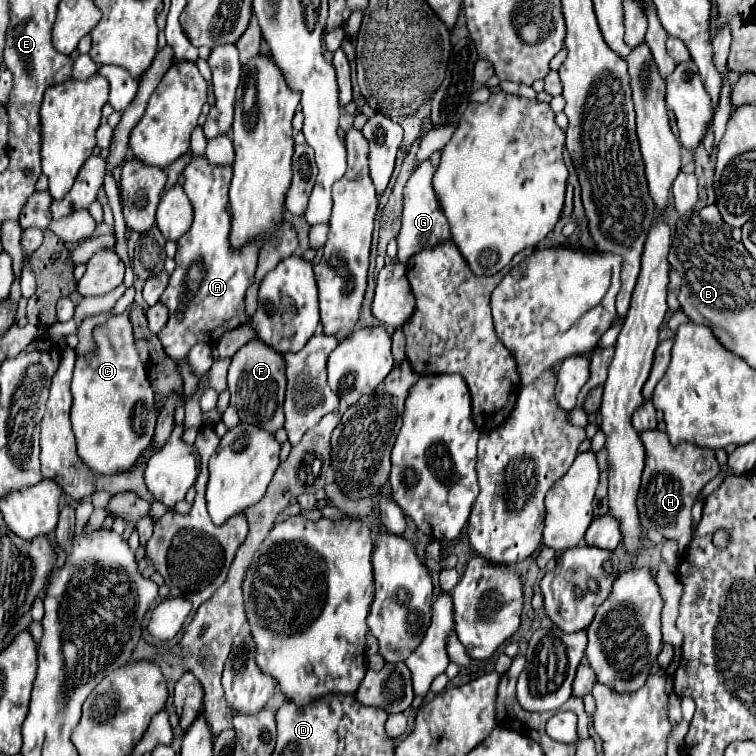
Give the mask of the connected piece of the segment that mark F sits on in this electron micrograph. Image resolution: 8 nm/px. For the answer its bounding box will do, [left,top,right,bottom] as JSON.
[228,338,286,432]

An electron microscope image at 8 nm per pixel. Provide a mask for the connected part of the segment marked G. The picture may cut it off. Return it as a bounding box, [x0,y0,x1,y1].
[398,160,450,264]

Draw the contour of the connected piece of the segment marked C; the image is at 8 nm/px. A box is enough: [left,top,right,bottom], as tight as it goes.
[72,310,156,474]

